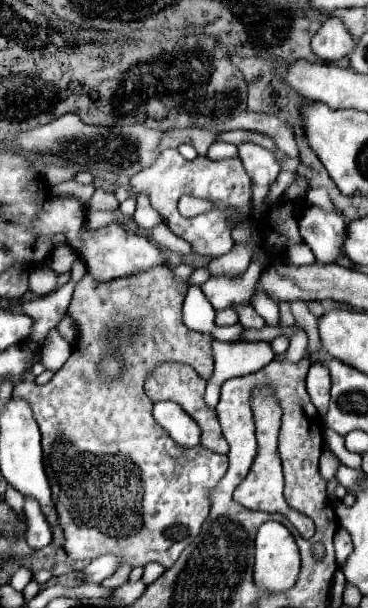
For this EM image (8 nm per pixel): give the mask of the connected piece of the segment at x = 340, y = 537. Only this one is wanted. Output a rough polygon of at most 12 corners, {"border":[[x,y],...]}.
{"border":[[336,530],[334,548],[336,562],[342,566],[352,552],[348,530]]}

